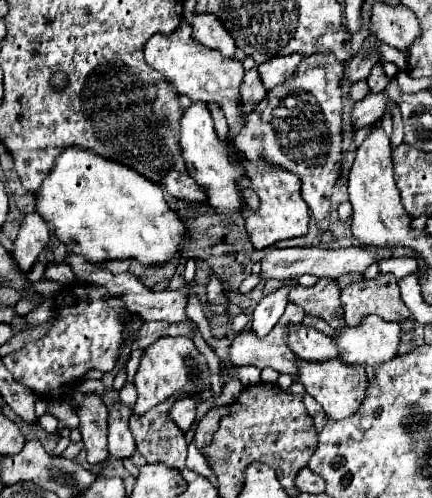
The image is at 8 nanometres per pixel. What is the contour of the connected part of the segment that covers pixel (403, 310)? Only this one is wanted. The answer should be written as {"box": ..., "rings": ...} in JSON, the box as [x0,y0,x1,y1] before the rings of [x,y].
{"box":[341,275,415,333],"rings":[[[377,275],[371,281],[363,279],[363,283],[355,283],[349,289],[343,289],[341,291],[341,303],[343,303],[343,309],[345,309],[345,323],[351,325],[351,327],[361,325],[367,315],[379,315],[385,321],[399,323],[401,331],[405,331],[405,333],[415,329],[415,319],[413,319],[411,311],[407,309],[407,305],[401,301],[397,279],[393,275]]]}

